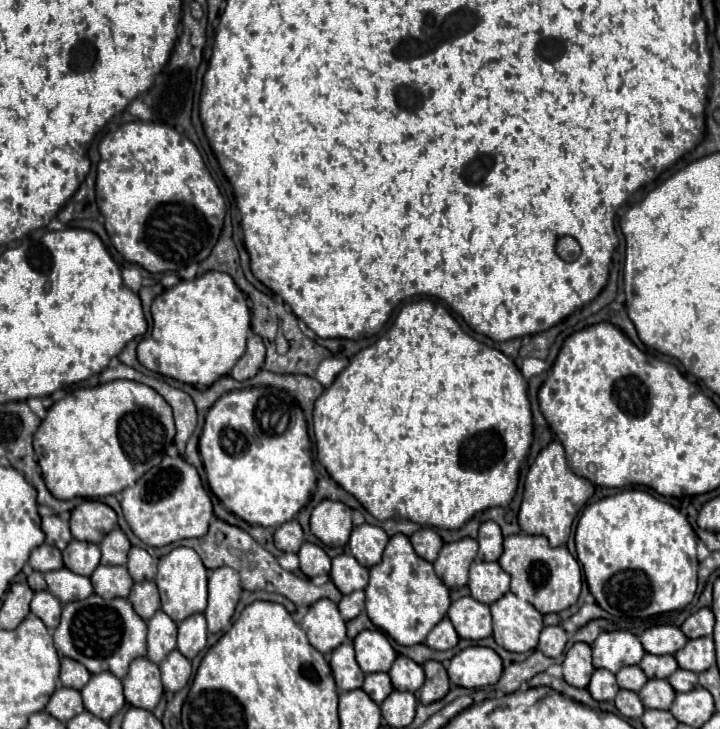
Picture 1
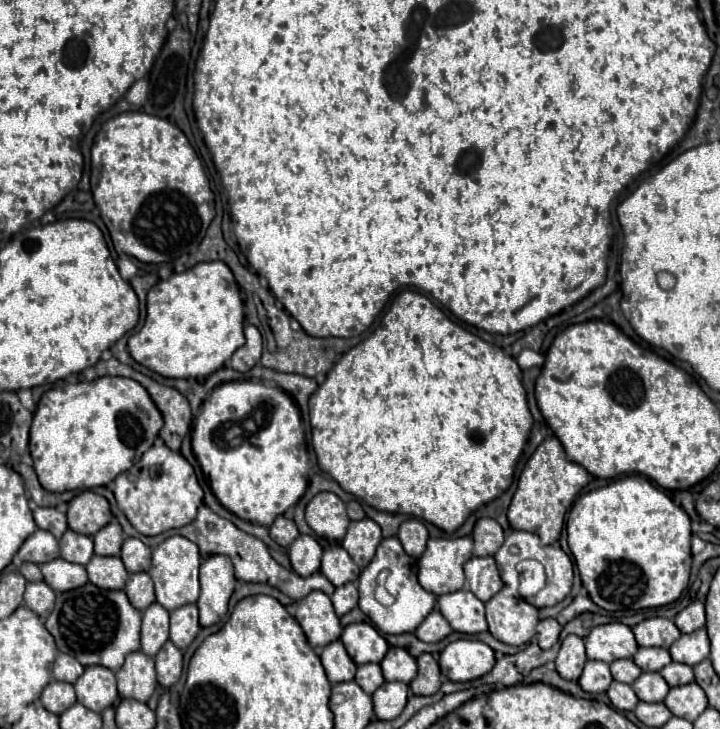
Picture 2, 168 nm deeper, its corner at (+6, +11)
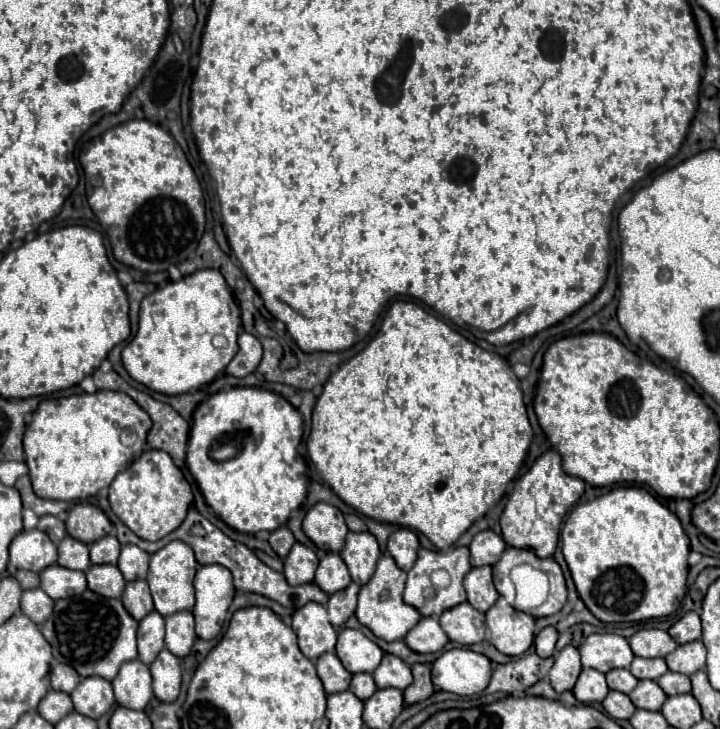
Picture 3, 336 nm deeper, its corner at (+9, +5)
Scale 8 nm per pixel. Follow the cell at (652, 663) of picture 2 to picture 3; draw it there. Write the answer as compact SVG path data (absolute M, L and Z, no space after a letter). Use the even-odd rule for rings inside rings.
M635 657L629 671L637 677L637 679L653 679L657 681L663 673L667 673L667 663L665 659L643 659L643 657Z

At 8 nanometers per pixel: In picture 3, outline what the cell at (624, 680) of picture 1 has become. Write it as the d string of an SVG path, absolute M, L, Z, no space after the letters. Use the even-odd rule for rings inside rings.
M611 669L607 673L607 685L613 691L621 691L621 693L631 693L637 685L637 679L629 673L629 669Z

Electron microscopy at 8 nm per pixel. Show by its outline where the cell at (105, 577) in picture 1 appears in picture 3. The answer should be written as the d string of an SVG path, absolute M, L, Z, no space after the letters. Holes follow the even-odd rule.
M91 565L85 575L91 591L103 597L121 597L125 579L117 565Z

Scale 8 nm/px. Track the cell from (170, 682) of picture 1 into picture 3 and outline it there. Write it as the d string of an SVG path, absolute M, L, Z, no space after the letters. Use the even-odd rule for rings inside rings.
M163 649L157 659L149 665L153 675L153 693L163 703L173 703L181 691L181 663L179 659Z

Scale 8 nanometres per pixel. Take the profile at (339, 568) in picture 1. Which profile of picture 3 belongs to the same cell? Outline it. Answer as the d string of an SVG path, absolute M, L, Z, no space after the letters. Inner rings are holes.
M327 553L319 561L319 567L317 567L317 573L315 573L315 583L327 595L345 589L351 583L351 575L349 575L347 565L343 563L339 553Z

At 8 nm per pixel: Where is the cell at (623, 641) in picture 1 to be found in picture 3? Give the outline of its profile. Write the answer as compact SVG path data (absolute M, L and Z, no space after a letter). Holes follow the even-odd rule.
M615 633L589 635L579 651L583 667L591 667L601 673L607 673L615 667L629 667L635 657L627 639Z

